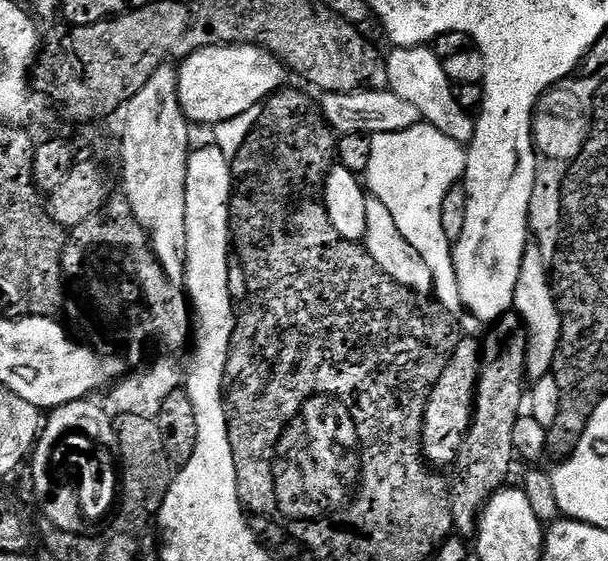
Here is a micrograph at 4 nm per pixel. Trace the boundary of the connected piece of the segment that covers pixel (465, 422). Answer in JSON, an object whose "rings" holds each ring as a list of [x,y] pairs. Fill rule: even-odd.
{"rings":[[[461,338],[450,362],[446,362],[446,370],[442,370],[442,378],[434,386],[424,411],[424,439],[422,451],[425,461],[433,469],[444,470],[444,467],[455,465],[458,450],[472,425],[472,409],[476,407],[476,383],[480,377],[480,358],[482,344],[478,340]]]}

